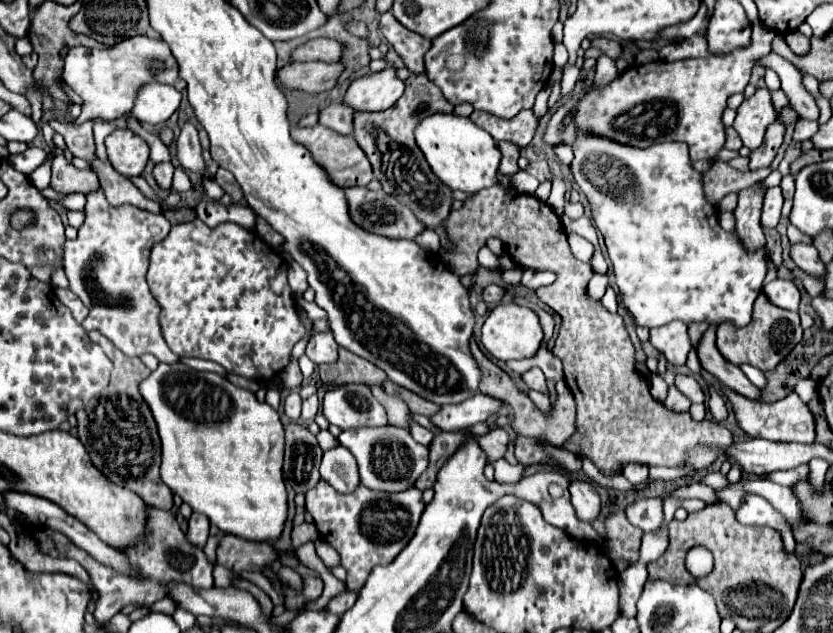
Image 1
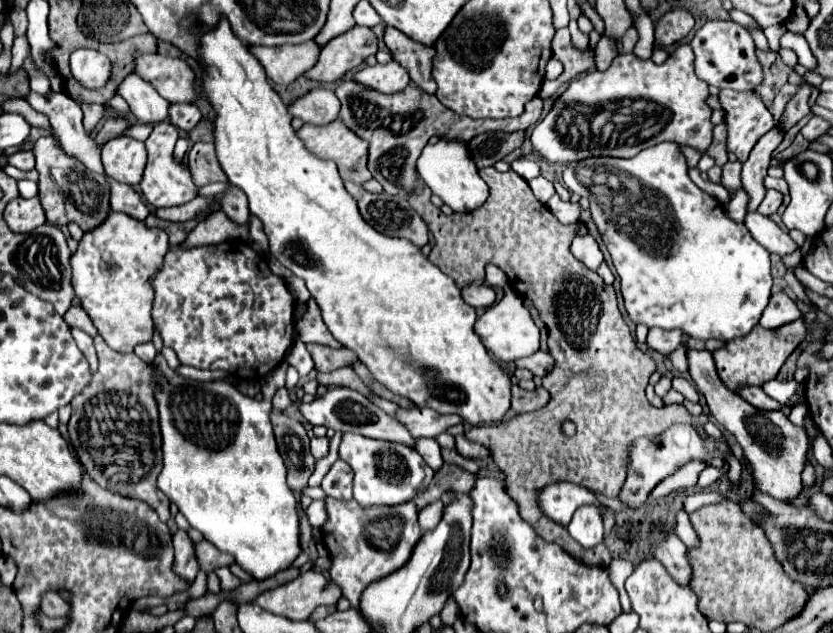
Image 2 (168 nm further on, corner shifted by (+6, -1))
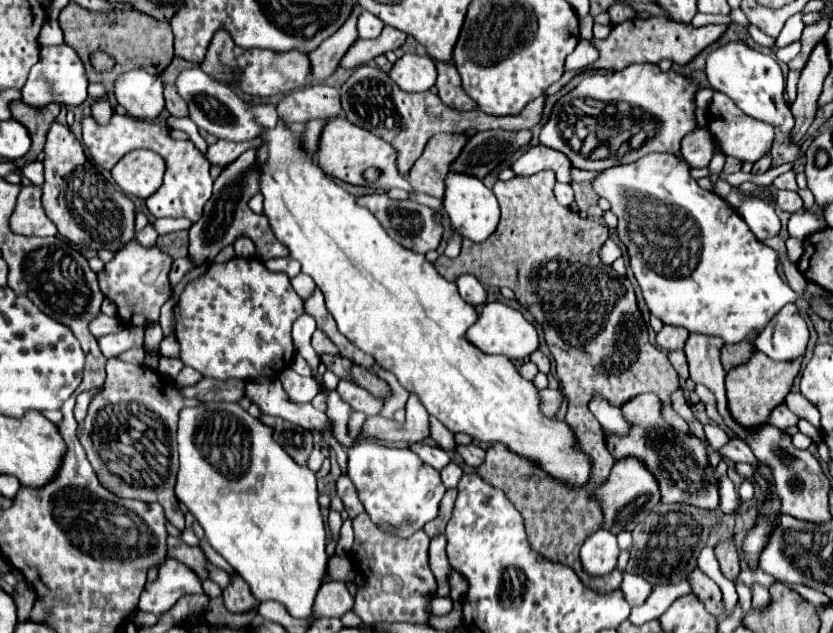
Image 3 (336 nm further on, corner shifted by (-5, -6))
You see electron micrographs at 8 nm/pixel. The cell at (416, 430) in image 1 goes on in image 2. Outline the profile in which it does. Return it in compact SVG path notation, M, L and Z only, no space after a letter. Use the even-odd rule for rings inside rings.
M420 439L416 441L416 451L424 457L424 461L438 471L442 465L442 455L440 455L440 445L436 439Z

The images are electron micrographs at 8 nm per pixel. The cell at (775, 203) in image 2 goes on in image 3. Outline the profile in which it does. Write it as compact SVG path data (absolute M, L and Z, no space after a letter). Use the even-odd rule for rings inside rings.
M781 190L779 194L777 194L777 206L781 208L781 210L785 210L785 212L799 212L799 210L803 210L803 200L801 200L801 196L797 194L797 192L789 192L789 190Z

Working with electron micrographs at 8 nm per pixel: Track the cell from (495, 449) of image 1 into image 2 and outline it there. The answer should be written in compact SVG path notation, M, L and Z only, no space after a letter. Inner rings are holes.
M458 435L456 437L456 451L462 457L468 457L468 459L482 459L482 457L488 457L490 455L488 447L480 445L480 443L472 443L464 435Z

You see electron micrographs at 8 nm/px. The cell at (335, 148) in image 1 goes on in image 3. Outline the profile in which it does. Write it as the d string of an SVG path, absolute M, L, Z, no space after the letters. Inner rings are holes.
M335 118L331 120L323 134L321 134L321 140L319 140L319 152L317 152L317 162L319 166L323 168L323 172L343 180L343 182L349 182L349 184L359 184L359 186L369 186L367 180L363 178L363 172L367 168L379 168L381 170L381 176L377 182L373 182L371 186L373 188L403 188L407 190L415 202L419 204L425 204L425 206L433 206L435 210L441 208L441 200L429 196L429 194L419 194L411 188L409 180L405 176L399 174L397 170L397 152L393 150L393 146L389 146L383 138L377 138L375 134L351 124L349 120L345 118Z

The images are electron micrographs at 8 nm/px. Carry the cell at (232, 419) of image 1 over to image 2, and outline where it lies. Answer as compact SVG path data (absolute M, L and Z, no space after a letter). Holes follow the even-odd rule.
M158 343L156 345L158 353L156 353L156 359L154 359L154 385L156 385L156 405L158 405L158 413L160 413L160 431L162 431L162 451L164 451L164 467L160 471L160 477L158 477L158 487L160 491L164 491L164 495L176 503L176 507L180 509L180 513L184 513L184 517L188 519L190 527L198 529L206 541L214 543L220 551L224 553L230 553L236 557L236 563L246 569L248 573L254 575L254 579L266 579L282 569L286 569L294 559L296 555L300 553L300 545L298 545L298 513L296 513L296 507L298 507L298 501L294 497L294 493L288 489L286 485L286 465L278 453L278 447L276 447L276 439L274 439L274 429L272 429L272 423L270 423L270 409L272 409L272 403L262 399L252 399L244 393L240 393L232 383L228 381L210 381L210 383L200 383L200 381L192 381L192 379L184 379L180 373L176 373L174 369L168 367L166 359L162 357L160 349L162 345Z

